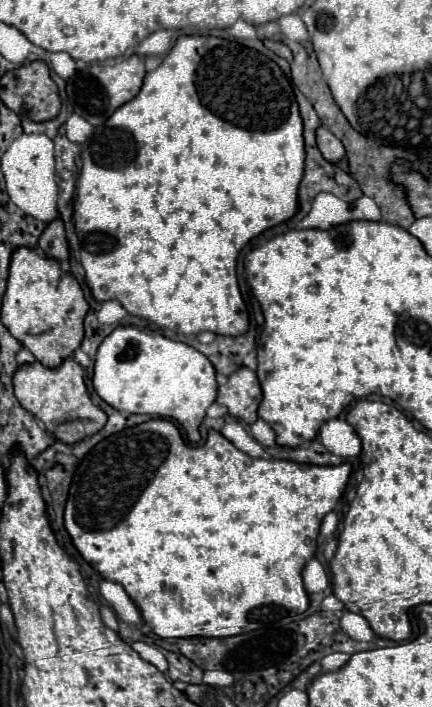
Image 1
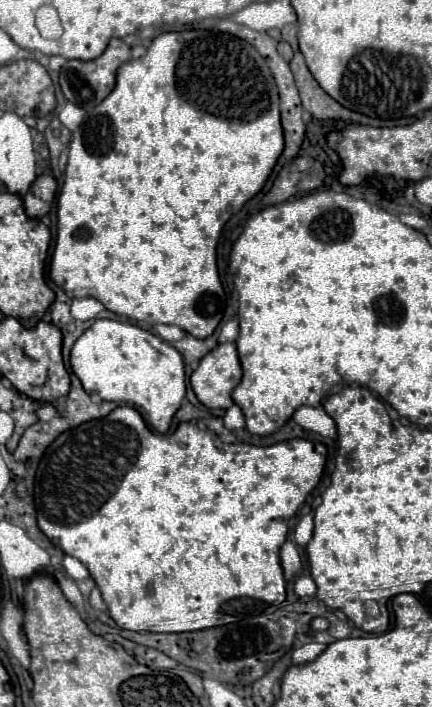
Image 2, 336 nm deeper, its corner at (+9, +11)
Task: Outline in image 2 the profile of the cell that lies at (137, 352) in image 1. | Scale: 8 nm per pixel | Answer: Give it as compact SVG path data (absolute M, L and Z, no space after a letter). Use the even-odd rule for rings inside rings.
M97 319L73 345L71 351L71 369L83 383L83 389L87 393L97 393L105 401L115 403L127 403L143 413L149 427L153 427L159 433L167 433L173 415L181 407L181 401L185 399L187 385L185 385L185 363L181 353L167 341L163 341L159 335L145 331L137 325L115 319Z

